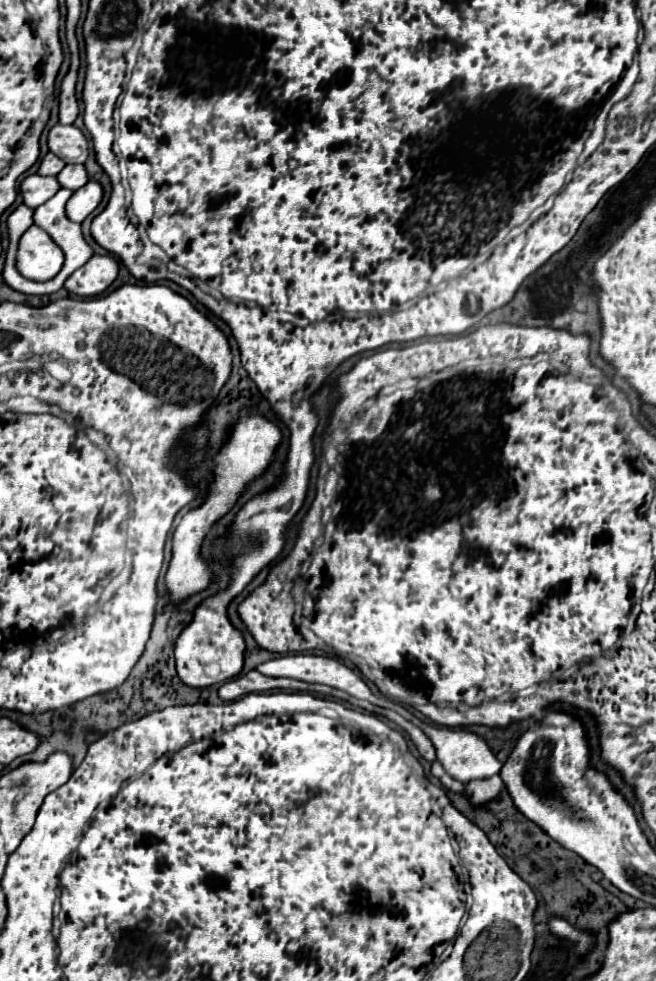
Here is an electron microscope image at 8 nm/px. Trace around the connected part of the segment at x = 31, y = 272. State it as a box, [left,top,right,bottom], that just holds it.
[17,225,65,281]

